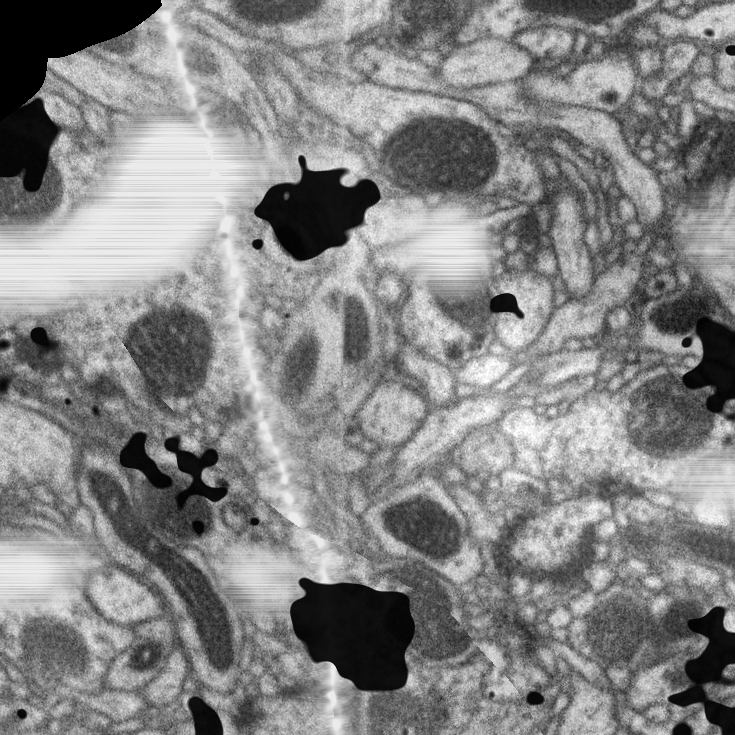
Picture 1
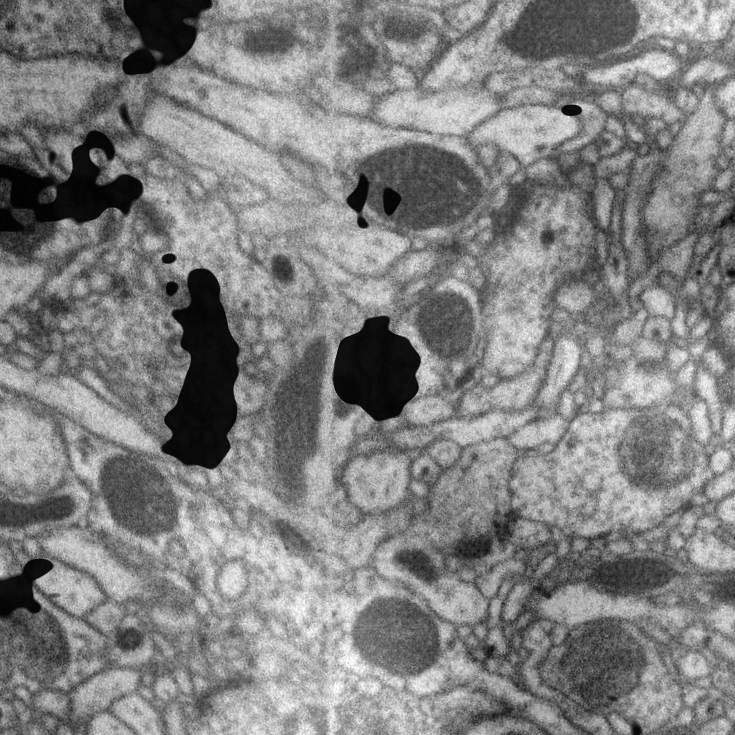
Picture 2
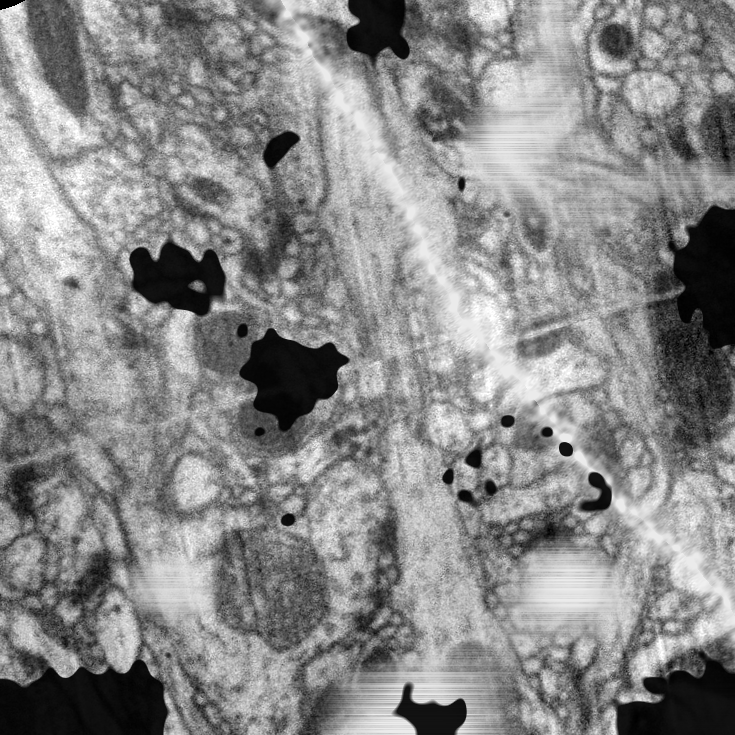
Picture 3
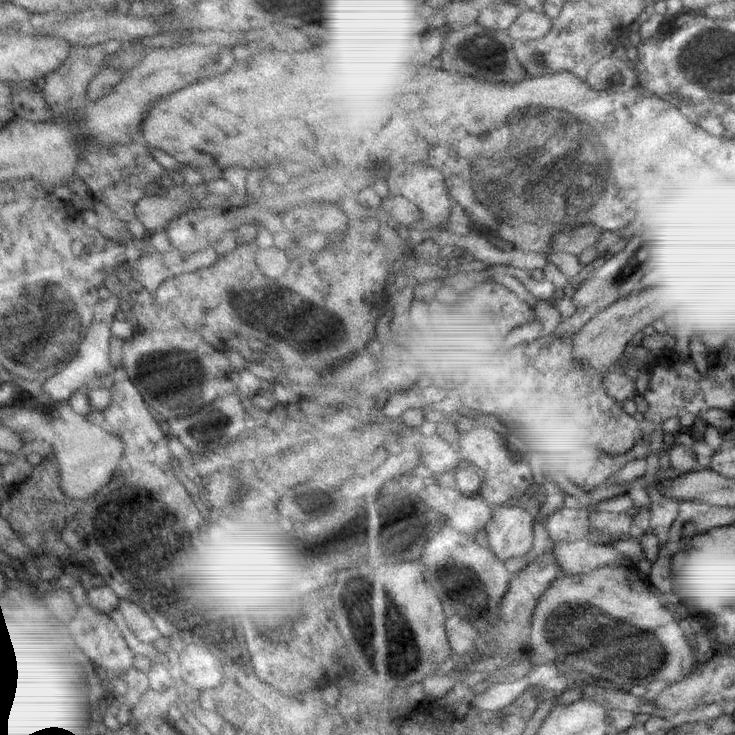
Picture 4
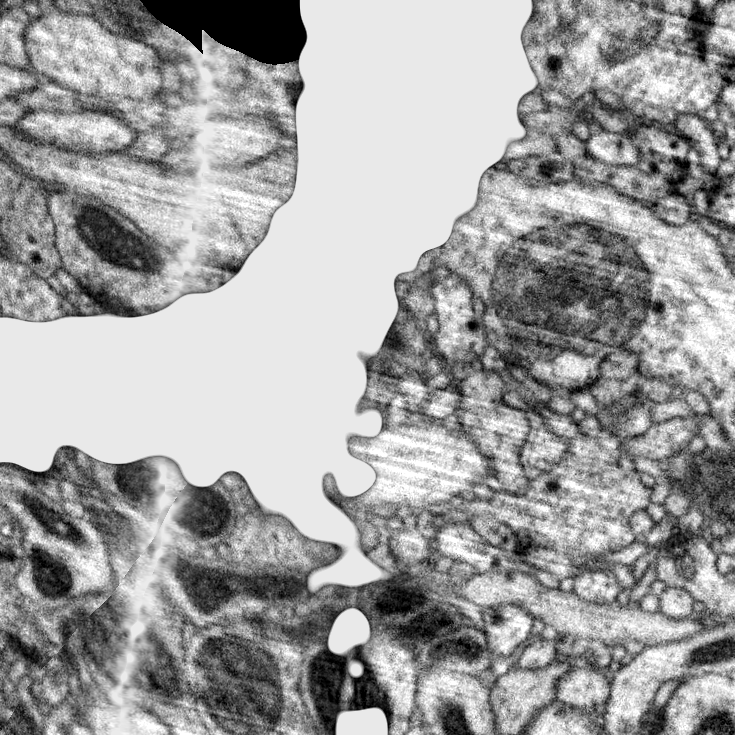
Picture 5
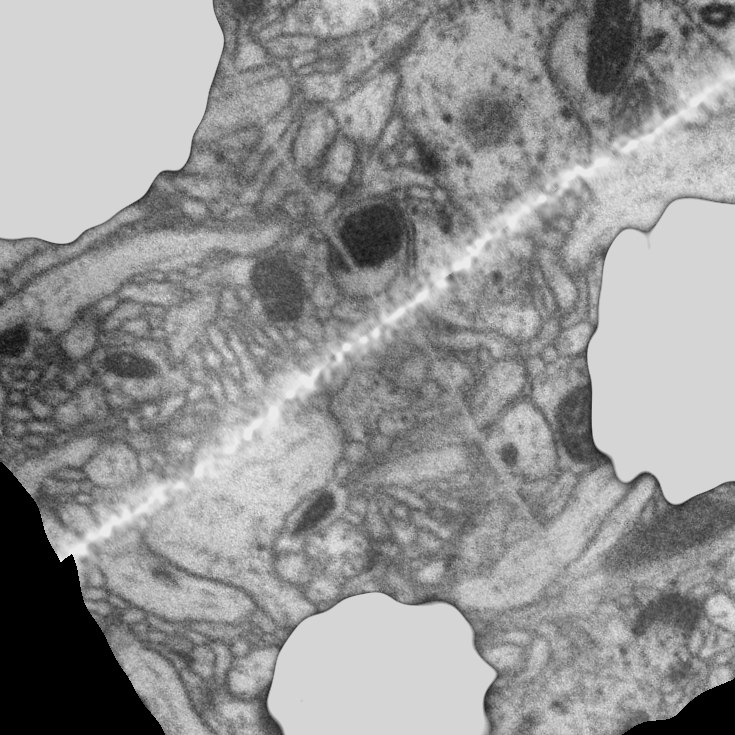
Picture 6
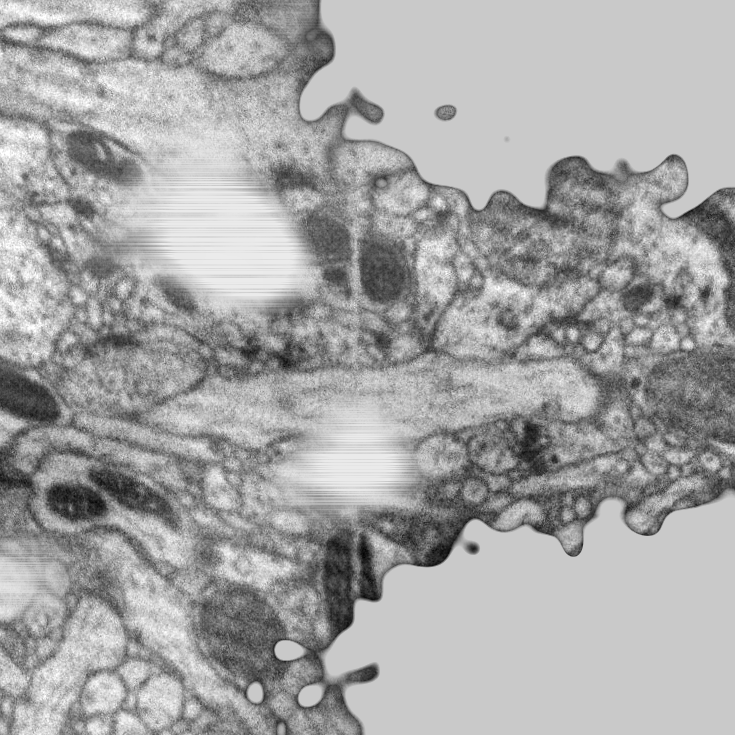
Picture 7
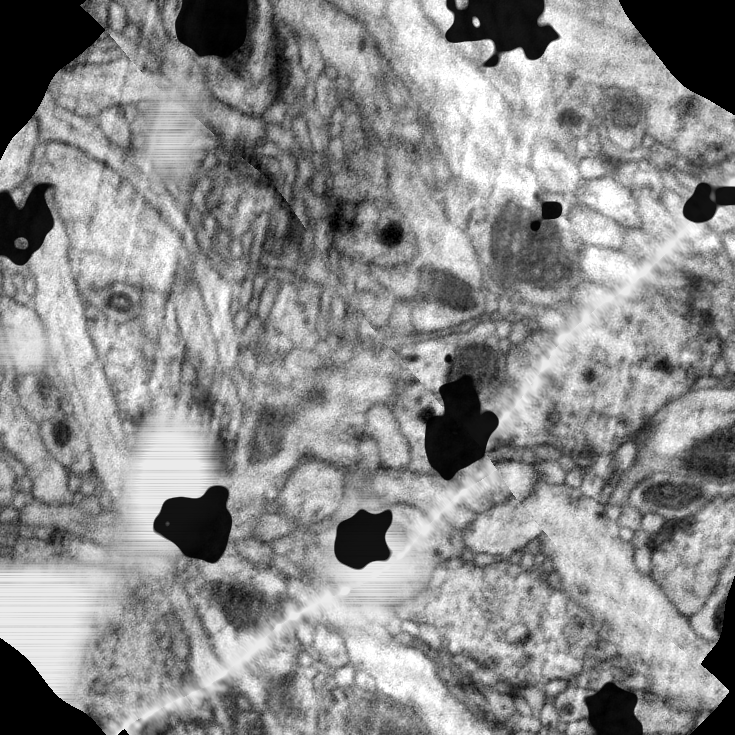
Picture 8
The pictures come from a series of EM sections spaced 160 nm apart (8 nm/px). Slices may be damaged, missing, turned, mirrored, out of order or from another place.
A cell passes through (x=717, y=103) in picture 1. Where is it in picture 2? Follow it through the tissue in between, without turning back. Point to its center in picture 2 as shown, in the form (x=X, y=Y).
(x=638, y=102)

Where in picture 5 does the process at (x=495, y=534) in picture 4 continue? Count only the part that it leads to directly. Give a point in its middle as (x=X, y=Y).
(x=507, y=627)

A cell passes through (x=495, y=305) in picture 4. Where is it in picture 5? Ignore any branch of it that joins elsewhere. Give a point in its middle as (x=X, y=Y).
(x=544, y=451)

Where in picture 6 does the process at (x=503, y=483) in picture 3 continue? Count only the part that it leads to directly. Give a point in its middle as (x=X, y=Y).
(x=576, y=341)

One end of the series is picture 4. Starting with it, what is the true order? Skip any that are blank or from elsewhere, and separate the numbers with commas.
4, 5, 7, 3, 6, 8, 2, 1

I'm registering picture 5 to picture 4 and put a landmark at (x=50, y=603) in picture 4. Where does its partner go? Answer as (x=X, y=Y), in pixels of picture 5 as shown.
(x=7, y=695)

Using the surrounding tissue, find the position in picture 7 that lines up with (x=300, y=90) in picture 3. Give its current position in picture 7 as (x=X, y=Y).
(x=76, y=381)

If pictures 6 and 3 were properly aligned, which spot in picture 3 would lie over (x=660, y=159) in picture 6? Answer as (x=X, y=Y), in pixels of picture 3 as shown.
(x=426, y=656)

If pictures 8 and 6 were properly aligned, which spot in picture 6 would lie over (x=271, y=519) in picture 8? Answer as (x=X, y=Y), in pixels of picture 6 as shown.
(x=528, y=465)

